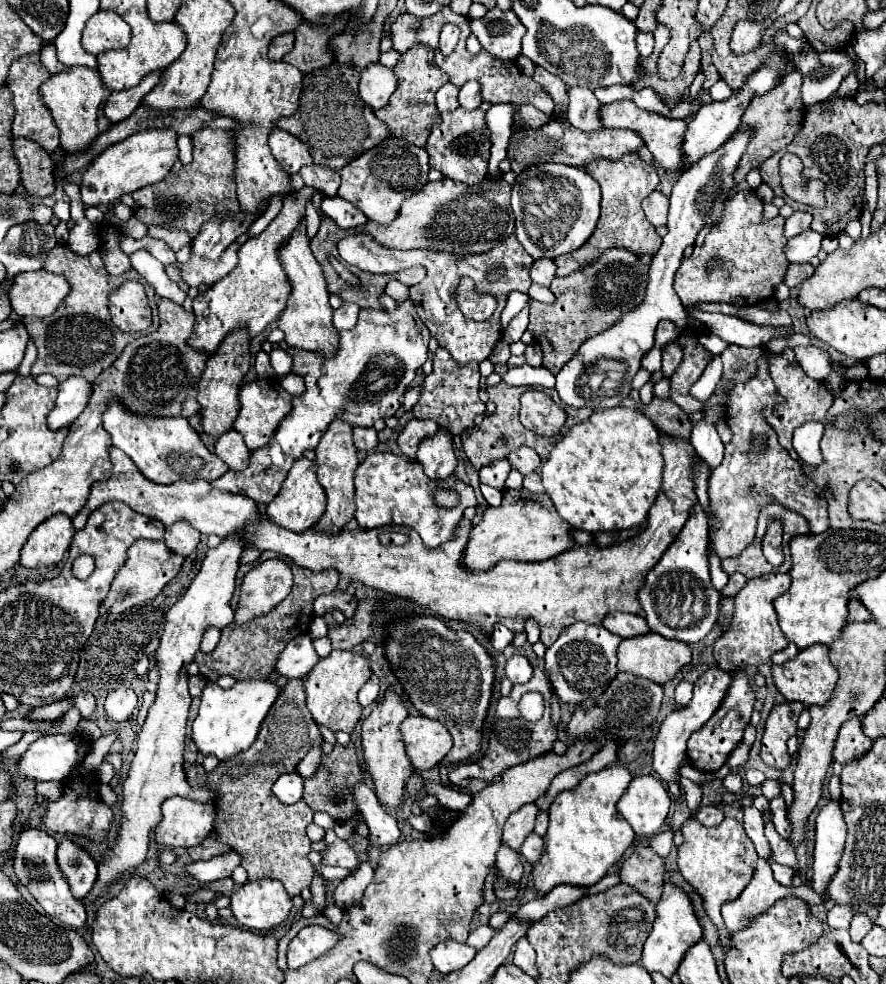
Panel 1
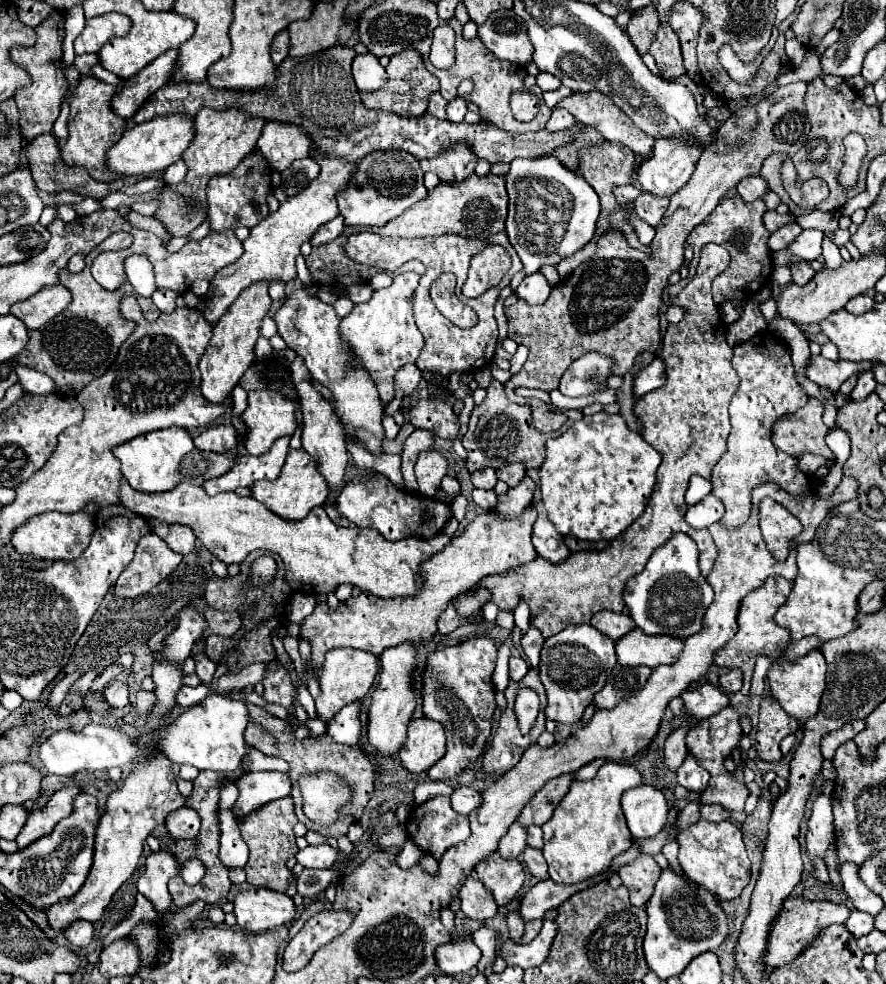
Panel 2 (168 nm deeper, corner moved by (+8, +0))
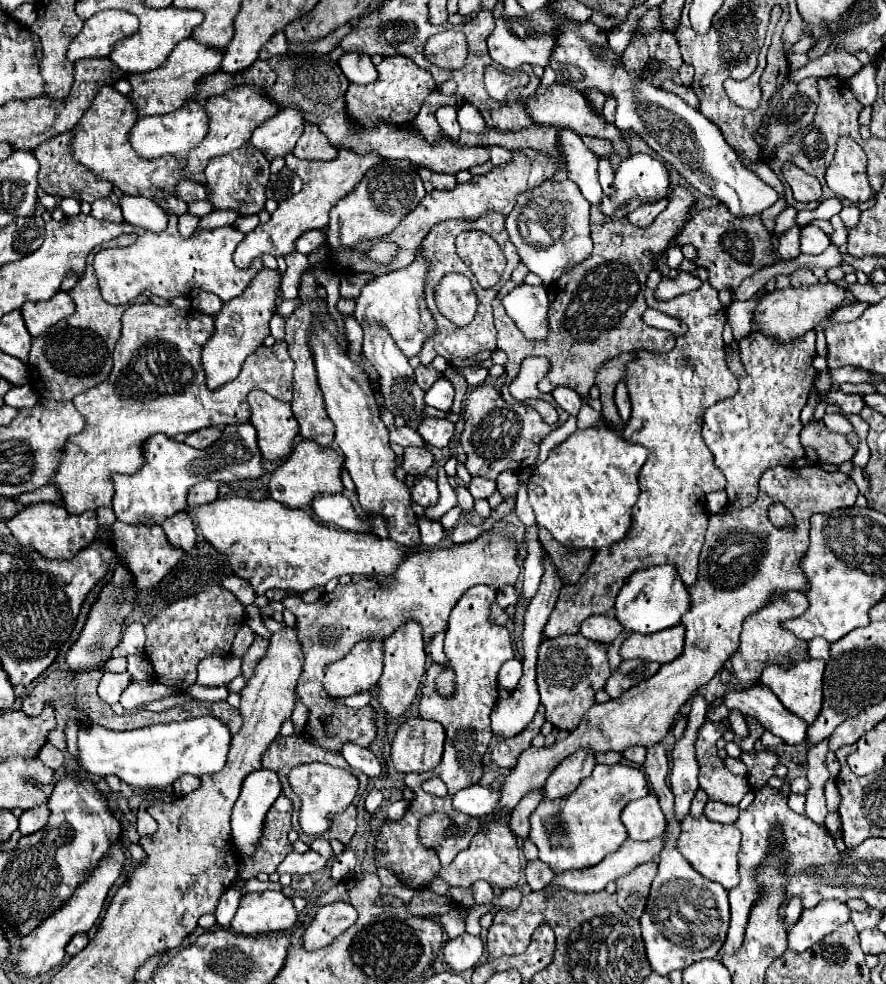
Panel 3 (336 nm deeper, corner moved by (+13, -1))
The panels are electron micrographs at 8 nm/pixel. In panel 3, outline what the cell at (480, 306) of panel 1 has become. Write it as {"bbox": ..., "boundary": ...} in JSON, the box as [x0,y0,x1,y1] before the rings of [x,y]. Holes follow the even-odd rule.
{"bbox":[434,273,476,327],"boundary":[[[452,273],[446,279],[440,279],[434,291],[438,311],[458,327],[472,323],[476,313],[476,295],[470,281],[464,275]]]}

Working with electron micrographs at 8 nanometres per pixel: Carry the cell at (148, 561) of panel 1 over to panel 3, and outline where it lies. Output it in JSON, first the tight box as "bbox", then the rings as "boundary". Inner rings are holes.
{"bbox":[112,521,184,589],"boundary":[[[116,521],[112,525],[112,531],[114,531],[114,551],[116,551],[118,559],[126,563],[124,567],[132,573],[136,589],[150,589],[156,583],[160,583],[170,573],[170,569],[180,561],[180,557],[184,555],[184,551],[170,547],[160,525],[154,525],[154,527],[136,525],[136,527],[132,527],[132,525]]]}

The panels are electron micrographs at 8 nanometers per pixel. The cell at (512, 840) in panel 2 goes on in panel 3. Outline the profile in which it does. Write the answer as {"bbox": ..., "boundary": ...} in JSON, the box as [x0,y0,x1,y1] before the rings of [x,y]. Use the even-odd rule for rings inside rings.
{"bbox":[510,789,542,839],"boundary":[[[542,789],[540,791],[534,791],[530,795],[526,795],[518,805],[516,809],[510,813],[510,831],[518,837],[518,839],[526,839],[528,837],[528,819],[532,815],[532,811],[538,807],[540,803],[540,797],[542,795]]]}

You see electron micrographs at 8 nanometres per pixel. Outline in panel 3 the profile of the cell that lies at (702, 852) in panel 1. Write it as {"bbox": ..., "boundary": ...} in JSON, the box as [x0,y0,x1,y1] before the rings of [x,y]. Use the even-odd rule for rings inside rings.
{"bbox":[676,815,740,891],"boundary":[[[704,815],[700,819],[686,817],[680,823],[680,839],[676,841],[676,849],[684,855],[684,859],[706,879],[720,883],[726,891],[734,889],[740,883],[738,877],[738,851],[740,851],[740,831],[734,825],[722,825],[708,821]]]}

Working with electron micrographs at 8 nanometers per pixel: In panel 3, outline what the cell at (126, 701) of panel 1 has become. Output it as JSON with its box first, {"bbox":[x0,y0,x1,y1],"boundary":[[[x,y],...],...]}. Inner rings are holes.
{"bbox":[98,671,130,705],"boundary":[[[106,671],[100,679],[100,685],[98,685],[98,695],[104,703],[108,705],[114,705],[118,703],[122,691],[130,685],[130,675],[128,673],[110,673]]]}

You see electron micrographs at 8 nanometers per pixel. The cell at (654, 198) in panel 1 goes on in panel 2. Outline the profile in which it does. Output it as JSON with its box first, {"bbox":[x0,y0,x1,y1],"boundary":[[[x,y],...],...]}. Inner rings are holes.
{"bbox":[633,192,669,228],"boundary":[[[645,192],[633,202],[635,214],[653,228],[661,222],[667,206],[669,206],[669,198],[653,198],[651,194],[645,194]]]}

